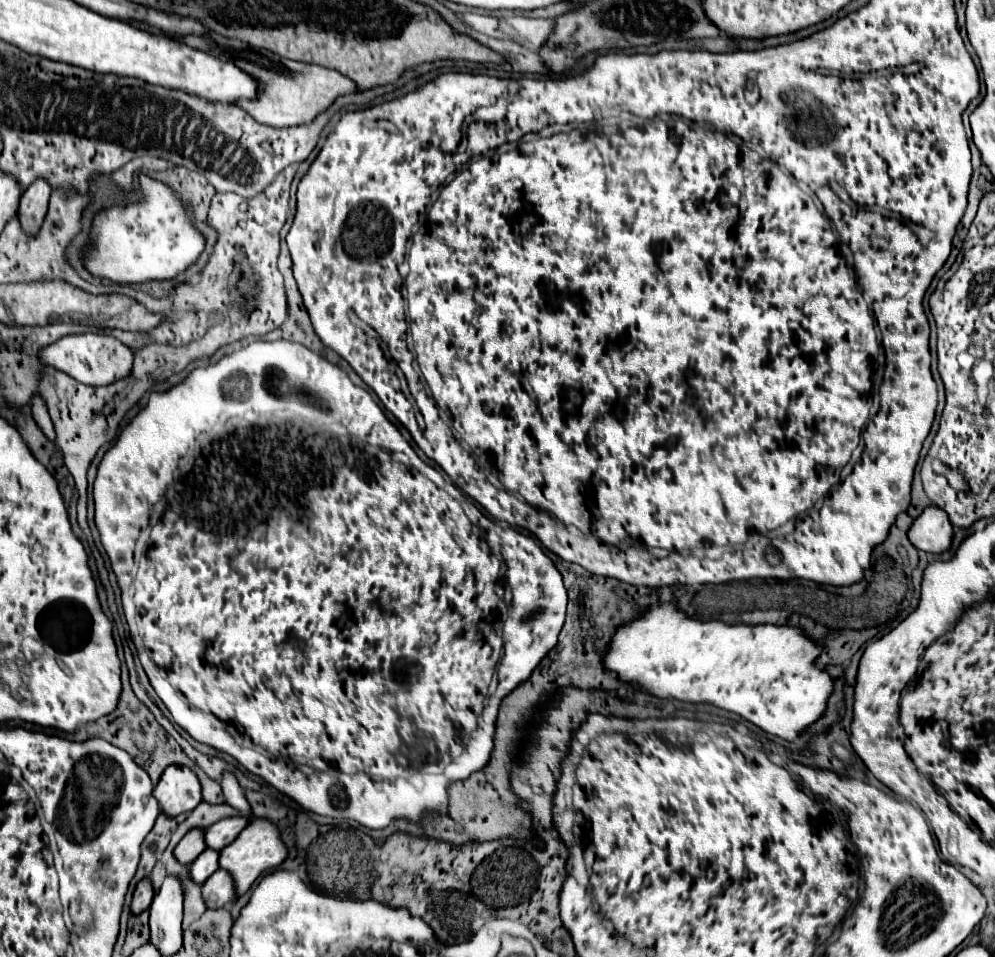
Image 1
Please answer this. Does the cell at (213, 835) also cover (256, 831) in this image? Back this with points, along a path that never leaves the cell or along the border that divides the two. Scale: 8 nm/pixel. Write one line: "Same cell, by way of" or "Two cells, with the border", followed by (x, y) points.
Two cells, with the border (220, 852), (238, 837), (240, 831), (247, 827), (249, 822)

